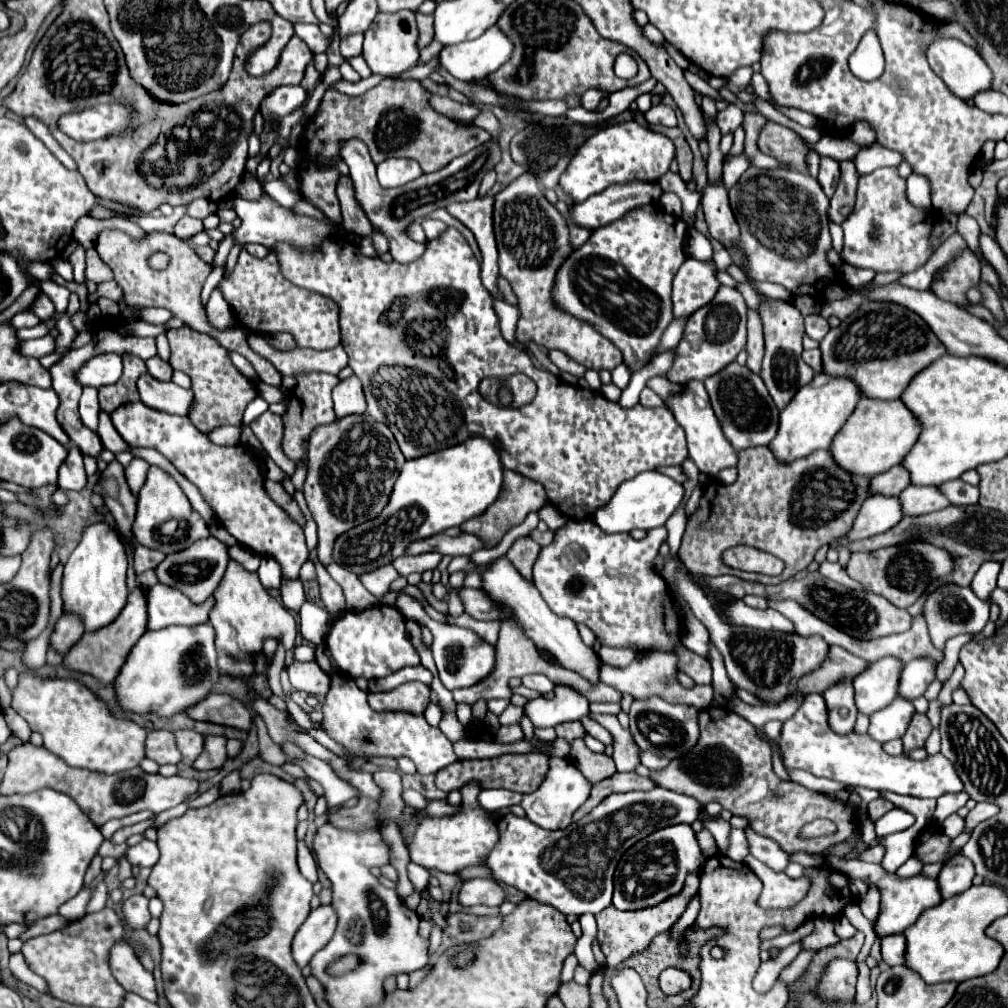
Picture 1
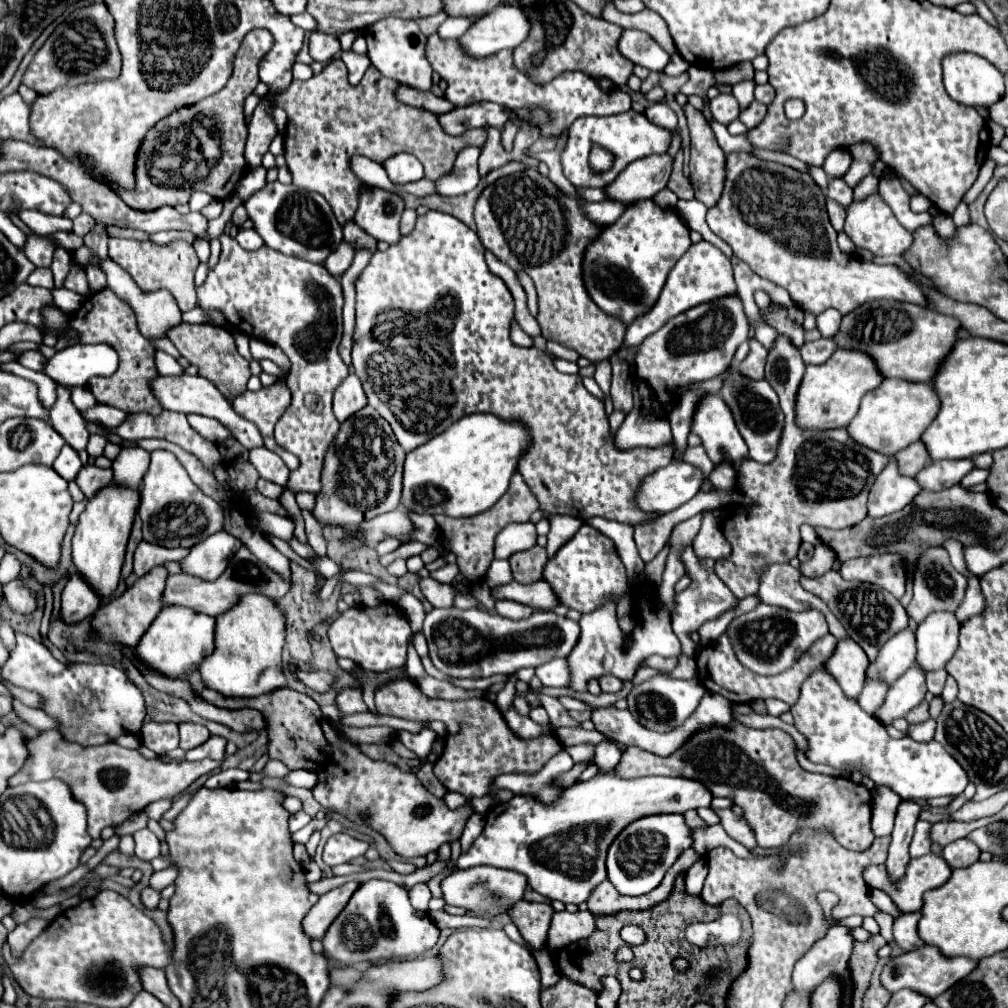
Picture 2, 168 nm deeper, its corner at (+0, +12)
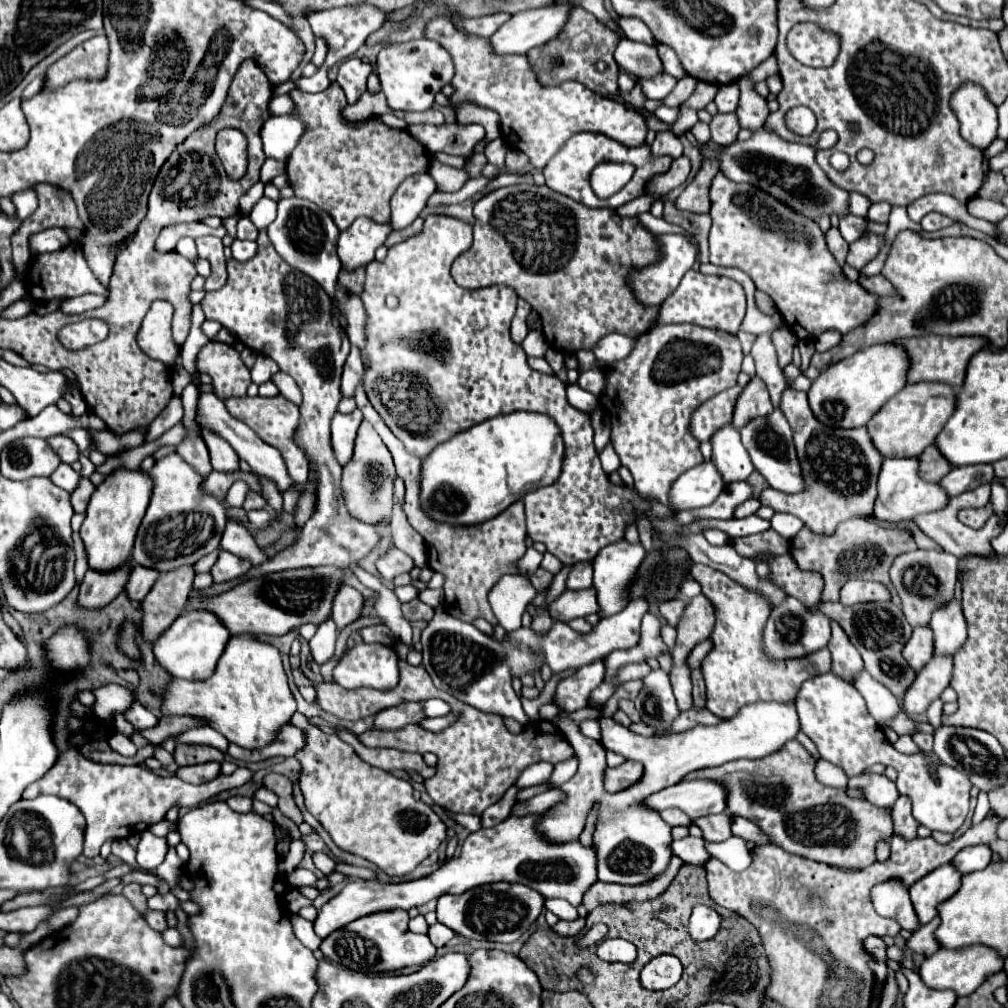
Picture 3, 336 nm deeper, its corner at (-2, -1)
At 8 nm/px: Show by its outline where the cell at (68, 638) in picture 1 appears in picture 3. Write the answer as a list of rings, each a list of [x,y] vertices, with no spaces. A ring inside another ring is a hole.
[[[130,559],[112,571],[98,573],[94,569],[88,569],[82,585],[80,585],[80,595],[78,601],[86,609],[102,609],[106,607],[116,595],[120,595],[130,579],[132,565]]]

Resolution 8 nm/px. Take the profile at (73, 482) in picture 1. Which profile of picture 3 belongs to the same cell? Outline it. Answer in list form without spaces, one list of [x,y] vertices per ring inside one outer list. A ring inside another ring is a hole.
[[[60,463],[58,465],[58,469],[50,475],[50,479],[52,479],[52,483],[54,485],[58,485],[60,489],[64,489],[64,491],[68,491],[68,493],[72,493],[74,489],[76,489],[76,485],[78,485],[78,473],[70,467],[70,465],[66,465],[66,463]]]

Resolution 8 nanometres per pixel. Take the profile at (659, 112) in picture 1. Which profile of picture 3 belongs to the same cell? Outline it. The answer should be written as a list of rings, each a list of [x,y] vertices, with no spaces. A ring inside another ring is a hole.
[[[664,131],[664,133],[656,133],[656,141],[652,143],[650,151],[652,151],[654,157],[668,155],[668,157],[676,159],[676,157],[682,155],[682,143],[678,141],[678,137],[674,133]]]

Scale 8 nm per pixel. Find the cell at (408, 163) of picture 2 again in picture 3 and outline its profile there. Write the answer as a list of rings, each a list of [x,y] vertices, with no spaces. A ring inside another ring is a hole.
[[[428,173],[408,177],[392,197],[390,225],[394,231],[408,227],[426,207],[428,197],[436,191],[436,183]]]

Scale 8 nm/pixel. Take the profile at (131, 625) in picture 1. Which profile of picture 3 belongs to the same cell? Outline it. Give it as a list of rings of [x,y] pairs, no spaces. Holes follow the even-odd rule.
[[[184,565],[172,569],[170,573],[160,573],[154,587],[142,601],[142,635],[144,639],[158,639],[166,627],[182,613],[184,603],[192,591],[194,565]]]

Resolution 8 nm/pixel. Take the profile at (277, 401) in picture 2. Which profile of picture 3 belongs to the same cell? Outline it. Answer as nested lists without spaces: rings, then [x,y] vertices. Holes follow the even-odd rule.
[[[276,395],[276,397],[228,397],[224,399],[224,405],[228,409],[228,413],[236,419],[240,419],[242,423],[246,423],[264,443],[276,447],[284,461],[286,461],[286,467],[288,467],[288,473],[290,477],[296,481],[296,483],[306,483],[308,479],[308,459],[306,459],[306,453],[304,449],[294,441],[294,435],[296,435],[296,429],[298,429],[298,419],[300,419],[300,411],[298,407],[292,403],[292,401],[286,401],[286,397],[282,395]]]

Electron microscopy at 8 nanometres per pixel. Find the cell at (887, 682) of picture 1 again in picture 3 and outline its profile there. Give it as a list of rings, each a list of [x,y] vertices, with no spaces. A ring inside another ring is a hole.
[[[914,627],[914,633],[910,637],[910,641],[906,643],[902,655],[906,657],[906,661],[910,663],[910,667],[920,669],[922,665],[926,665],[932,655],[934,655],[934,633],[926,627]]]

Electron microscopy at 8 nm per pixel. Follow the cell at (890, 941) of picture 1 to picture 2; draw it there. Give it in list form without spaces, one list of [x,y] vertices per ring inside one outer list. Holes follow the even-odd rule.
[[[920,912],[902,914],[894,920],[894,942],[902,950],[916,950],[916,948],[924,946],[924,942],[920,940],[920,936],[916,932],[918,920],[920,920]]]

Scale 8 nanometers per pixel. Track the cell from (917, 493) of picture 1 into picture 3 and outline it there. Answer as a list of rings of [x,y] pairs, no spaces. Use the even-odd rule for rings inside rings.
[[[962,465],[962,467],[954,467],[940,481],[940,485],[950,493],[950,497],[954,497],[972,491],[984,483],[992,483],[992,479],[994,479],[992,465]]]

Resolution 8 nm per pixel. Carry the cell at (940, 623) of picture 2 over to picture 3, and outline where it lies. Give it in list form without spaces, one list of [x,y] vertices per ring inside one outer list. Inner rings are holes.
[[[952,599],[932,613],[930,629],[934,631],[936,655],[954,655],[966,641],[966,619],[962,615],[962,605]]]

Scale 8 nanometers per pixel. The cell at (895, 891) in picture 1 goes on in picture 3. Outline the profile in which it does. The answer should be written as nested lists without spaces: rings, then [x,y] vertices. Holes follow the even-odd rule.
[[[948,863],[934,869],[934,873],[924,877],[922,881],[914,883],[914,887],[910,889],[910,897],[922,925],[930,923],[938,915],[936,907],[960,889],[960,879],[962,873],[958,873],[958,869]]]

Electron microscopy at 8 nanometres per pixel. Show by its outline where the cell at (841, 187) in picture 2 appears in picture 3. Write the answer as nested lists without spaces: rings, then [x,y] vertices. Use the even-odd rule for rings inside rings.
[[[856,215],[842,217],[842,221],[840,221],[840,233],[842,233],[842,237],[844,237],[848,243],[858,241],[862,235],[868,233],[866,219],[864,219],[864,217],[856,217]]]

